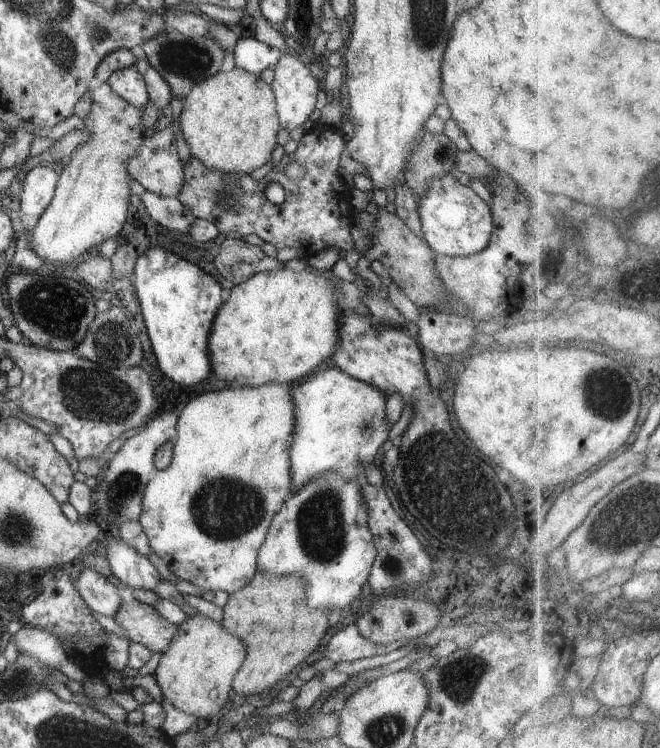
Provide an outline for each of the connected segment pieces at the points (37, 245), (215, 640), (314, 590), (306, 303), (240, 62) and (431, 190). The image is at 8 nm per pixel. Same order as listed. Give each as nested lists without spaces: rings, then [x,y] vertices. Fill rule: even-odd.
[[[95,82],[90,91],[92,110],[88,118],[83,120],[83,131],[90,134],[90,142],[80,144],[74,153],[59,166],[60,178],[54,198],[40,219],[32,229],[30,250],[43,262],[62,262],[68,266],[75,266],[85,254],[98,249],[105,240],[115,238],[124,227],[128,219],[130,208],[131,188],[133,180],[126,170],[128,158],[136,154],[136,148],[142,146],[145,128],[142,125],[143,110],[130,106],[118,94],[115,94],[108,82]]]
[[[198,612],[178,625],[178,634],[162,654],[153,676],[168,703],[205,724],[210,718],[219,718],[232,702],[229,694],[234,676],[245,659],[246,644],[224,630],[221,622]]]
[[[326,470],[310,484],[291,495],[277,514],[274,514],[266,539],[258,550],[257,566],[262,574],[288,576],[298,574],[306,586],[306,606],[310,610],[342,612],[359,598],[362,586],[371,574],[377,550],[372,534],[366,524],[366,502],[358,482],[348,482],[338,476],[338,472]]]
[[[309,267],[308,270],[294,273],[288,268],[280,268],[273,272],[260,272],[246,282],[235,285],[230,298],[220,306],[208,336],[213,376],[236,387],[264,386],[270,382],[290,384],[312,374],[325,359],[332,358],[340,342],[338,320],[342,312],[346,314],[348,306],[338,290],[338,284],[328,280],[322,271]]]
[[[239,36],[234,48],[234,66],[260,77],[265,69],[276,66],[282,56],[278,48],[271,48],[256,38]]]
[[[454,173],[430,182],[416,210],[421,221],[416,229],[434,253],[464,257],[481,252],[489,244],[493,230],[490,206],[472,188],[460,184]]]

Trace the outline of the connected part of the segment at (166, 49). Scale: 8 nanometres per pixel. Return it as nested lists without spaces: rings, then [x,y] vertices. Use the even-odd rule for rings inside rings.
[[[177,31],[162,32],[156,38],[144,42],[142,48],[146,58],[148,58],[147,62],[168,84],[173,97],[180,98],[180,100],[184,100],[198,82],[220,73],[226,62],[224,59],[226,54],[219,42],[216,39],[208,38],[208,36],[190,38],[184,36],[184,34],[179,34]]]

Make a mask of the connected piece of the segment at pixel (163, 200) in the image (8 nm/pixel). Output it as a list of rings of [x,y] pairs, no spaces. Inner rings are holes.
[[[147,191],[139,198],[148,216],[160,226],[177,229],[188,235],[190,226],[196,222],[196,216],[192,216],[190,210],[177,197],[158,196],[158,194]]]

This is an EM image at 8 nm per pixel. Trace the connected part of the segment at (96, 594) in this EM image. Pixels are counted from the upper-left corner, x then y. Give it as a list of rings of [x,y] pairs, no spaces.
[[[87,566],[87,570],[80,574],[80,578],[74,582],[73,586],[78,590],[78,594],[82,596],[90,611],[95,611],[100,616],[116,618],[116,612],[123,603],[118,590],[93,567]]]

